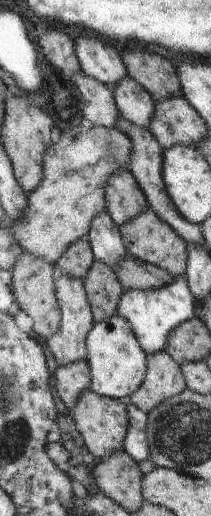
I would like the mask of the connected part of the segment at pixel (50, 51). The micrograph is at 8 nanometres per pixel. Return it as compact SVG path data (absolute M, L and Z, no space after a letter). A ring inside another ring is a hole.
M49 30L43 38L41 38L41 48L45 58L53 66L57 66L65 75L75 76L82 72L79 66L79 60L75 56L75 48L73 48L73 40L59 32L59 30Z

